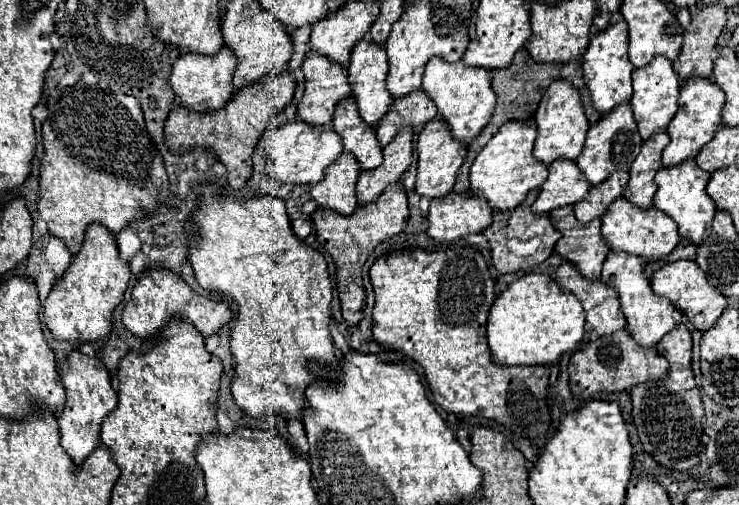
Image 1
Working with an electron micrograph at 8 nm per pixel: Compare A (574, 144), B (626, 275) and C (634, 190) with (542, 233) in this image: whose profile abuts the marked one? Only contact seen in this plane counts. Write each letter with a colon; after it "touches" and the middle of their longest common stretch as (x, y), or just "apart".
A: apart
B: apart
C: apart

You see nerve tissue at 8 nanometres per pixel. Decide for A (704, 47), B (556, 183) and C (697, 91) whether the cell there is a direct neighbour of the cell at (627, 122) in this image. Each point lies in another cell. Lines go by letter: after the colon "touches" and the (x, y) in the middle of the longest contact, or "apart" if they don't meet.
A: apart
B: touches (583, 173)
C: apart

